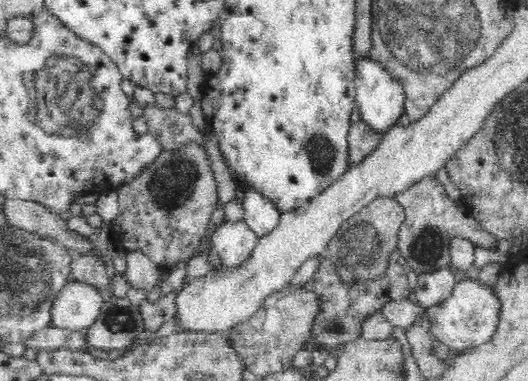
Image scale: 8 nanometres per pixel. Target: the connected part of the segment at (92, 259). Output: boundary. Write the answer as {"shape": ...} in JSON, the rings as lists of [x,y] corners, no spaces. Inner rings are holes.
{"shape":[[[97,255],[81,256],[77,260],[69,262],[71,280],[79,280],[97,286],[99,291],[105,296],[110,288],[110,279],[107,276],[105,263]]]}

